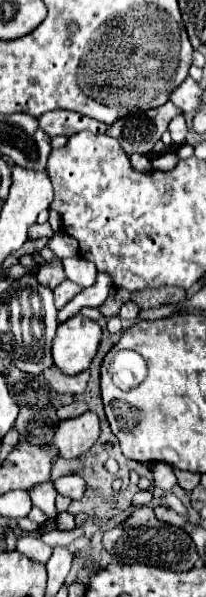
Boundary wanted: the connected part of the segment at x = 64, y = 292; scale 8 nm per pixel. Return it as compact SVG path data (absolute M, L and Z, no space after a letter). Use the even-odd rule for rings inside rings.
M65 279L59 287L55 287L53 293L55 293L55 305L57 305L57 309L61 309L65 303L69 303L79 291L81 291L81 287L77 283L69 281L69 279Z

